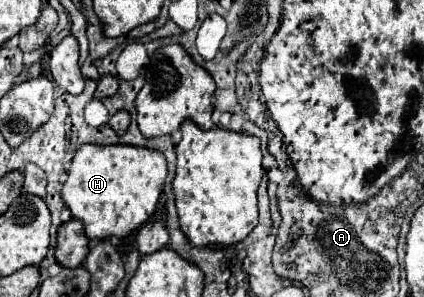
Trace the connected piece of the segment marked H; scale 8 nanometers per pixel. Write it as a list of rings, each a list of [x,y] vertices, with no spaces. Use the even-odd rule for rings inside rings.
[[[84,144],[74,152],[68,180],[62,188],[62,200],[72,216],[84,222],[88,238],[122,238],[132,230],[138,230],[154,214],[164,178],[166,160],[160,150],[124,144]]]

